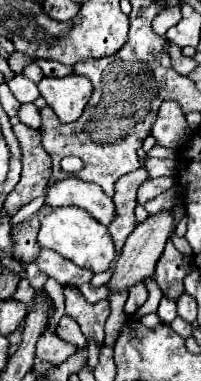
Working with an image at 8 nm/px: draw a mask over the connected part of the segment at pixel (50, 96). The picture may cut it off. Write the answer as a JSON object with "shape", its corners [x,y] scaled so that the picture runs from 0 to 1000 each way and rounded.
{"shape":[[[378,192],[328,202],[219,202],[189,234],[308,323],[378,318],[458,249],[458,218]]]}

